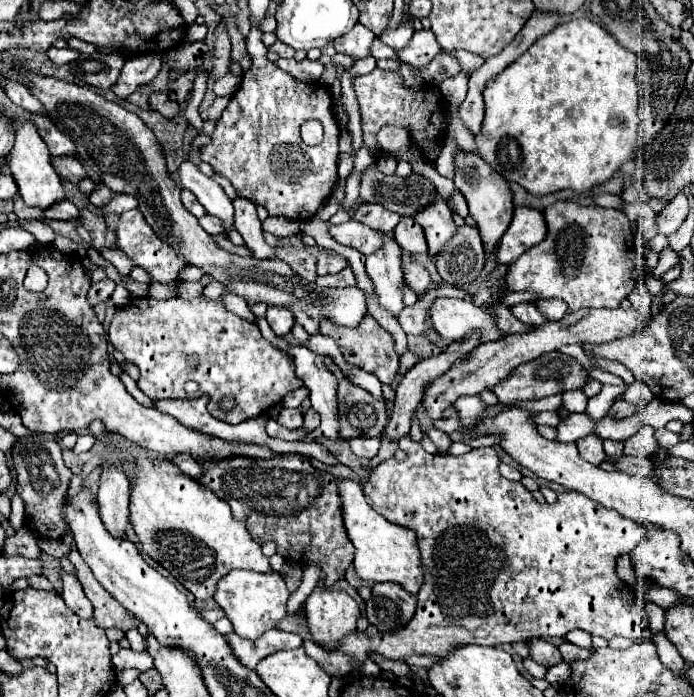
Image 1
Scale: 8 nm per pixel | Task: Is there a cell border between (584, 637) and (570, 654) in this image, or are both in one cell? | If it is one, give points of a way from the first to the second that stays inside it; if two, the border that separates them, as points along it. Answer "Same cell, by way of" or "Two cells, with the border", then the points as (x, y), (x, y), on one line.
Two cells, with the border (564, 639), (567, 639), (569, 642), (572, 642), (577, 646), (582, 646), (583, 648), (590, 649)

